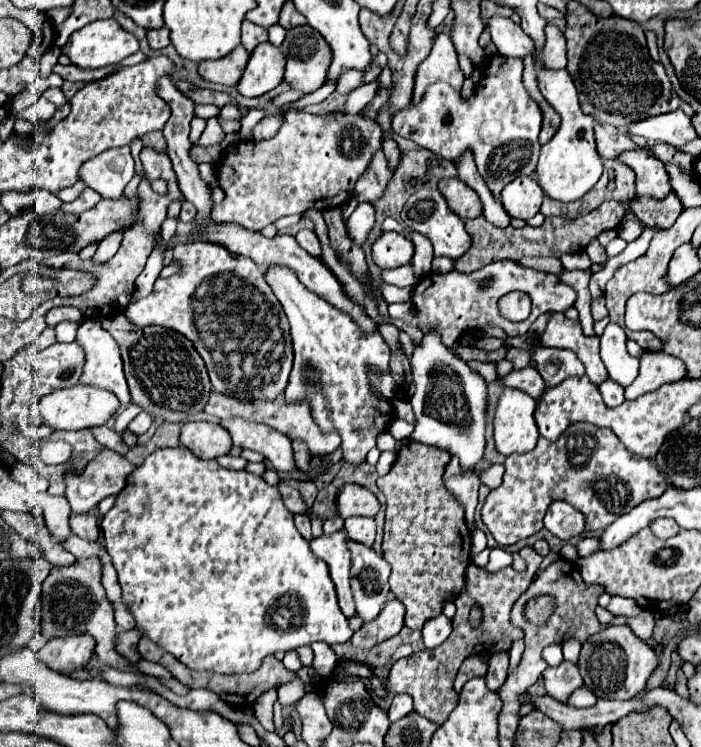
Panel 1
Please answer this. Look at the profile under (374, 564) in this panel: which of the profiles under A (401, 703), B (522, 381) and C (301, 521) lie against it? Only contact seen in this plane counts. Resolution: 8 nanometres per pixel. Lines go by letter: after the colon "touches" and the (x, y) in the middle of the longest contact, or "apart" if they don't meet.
A: apart
B: apart
C: apart

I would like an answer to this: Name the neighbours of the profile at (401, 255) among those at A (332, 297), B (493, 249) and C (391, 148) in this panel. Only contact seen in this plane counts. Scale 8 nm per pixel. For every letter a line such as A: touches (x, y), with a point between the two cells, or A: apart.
A: apart
B: apart
C: apart

